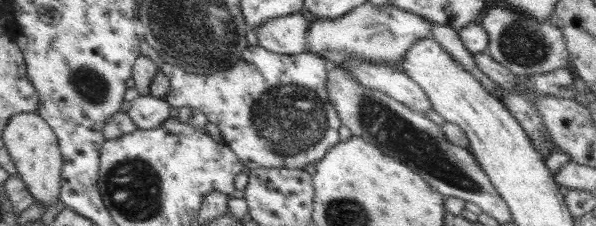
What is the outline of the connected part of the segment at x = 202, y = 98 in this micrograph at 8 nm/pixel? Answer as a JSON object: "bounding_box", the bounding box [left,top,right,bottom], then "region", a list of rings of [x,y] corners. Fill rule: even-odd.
{"bounding_box":[160,46,343,170],"region":[[[249,46],[243,52],[243,57],[228,70],[221,70],[220,72],[215,72],[207,75],[199,75],[198,73],[186,72],[186,69],[180,68],[179,66],[170,64],[168,62],[160,63],[160,70],[166,75],[170,76],[169,81],[171,82],[170,92],[167,94],[165,99],[169,103],[176,107],[192,107],[200,109],[206,116],[208,120],[214,123],[220,130],[221,134],[224,136],[224,141],[229,147],[234,149],[237,153],[238,158],[242,161],[249,170],[253,168],[296,168],[302,169],[306,168],[308,164],[314,162],[317,164],[320,160],[324,159],[328,151],[336,144],[340,143],[341,140],[341,126],[343,122],[338,114],[337,108],[333,105],[333,101],[330,100],[330,91],[327,88],[327,83],[329,82],[329,69],[330,66],[327,64],[327,60],[322,57],[322,55],[314,53],[304,53],[304,54],[294,54],[287,55],[277,52],[270,52],[270,49],[264,48],[263,46]]]}

